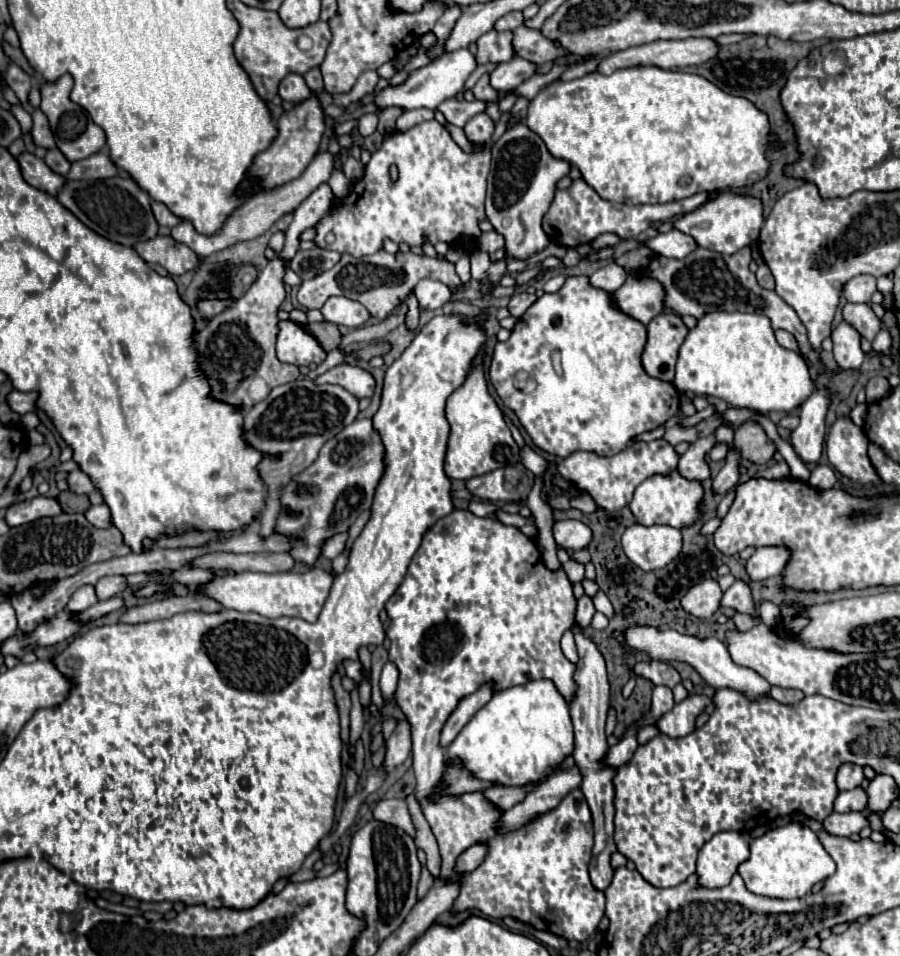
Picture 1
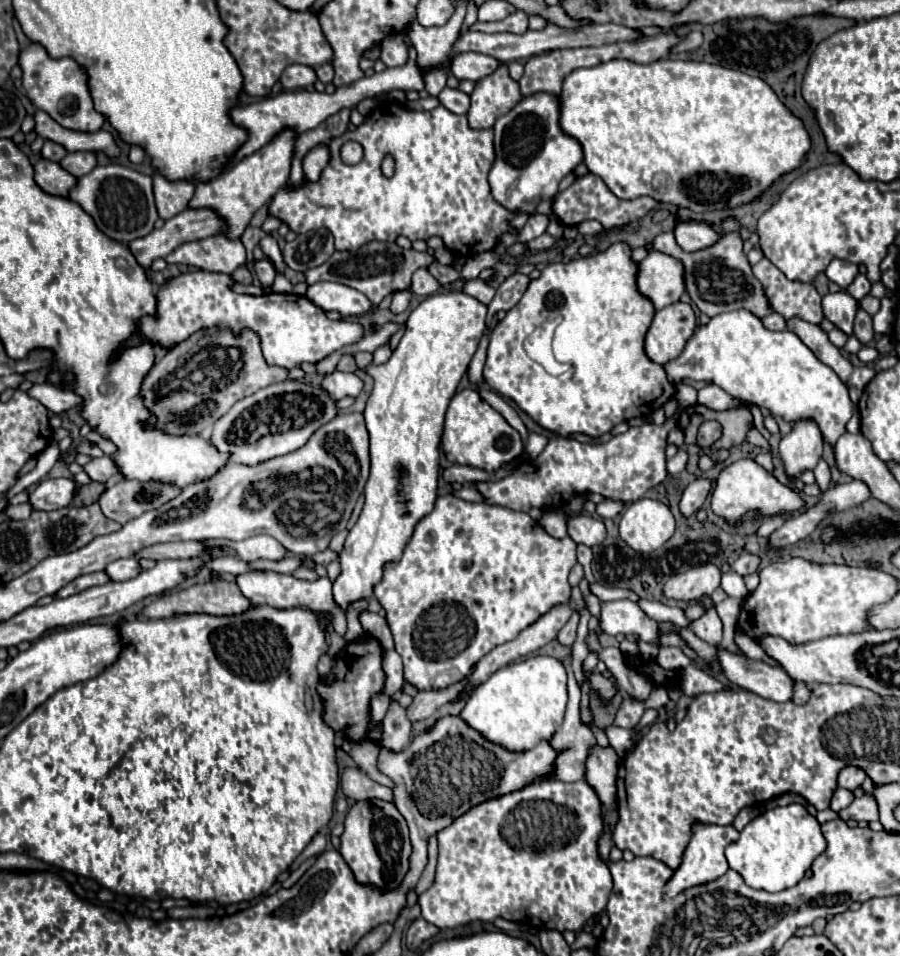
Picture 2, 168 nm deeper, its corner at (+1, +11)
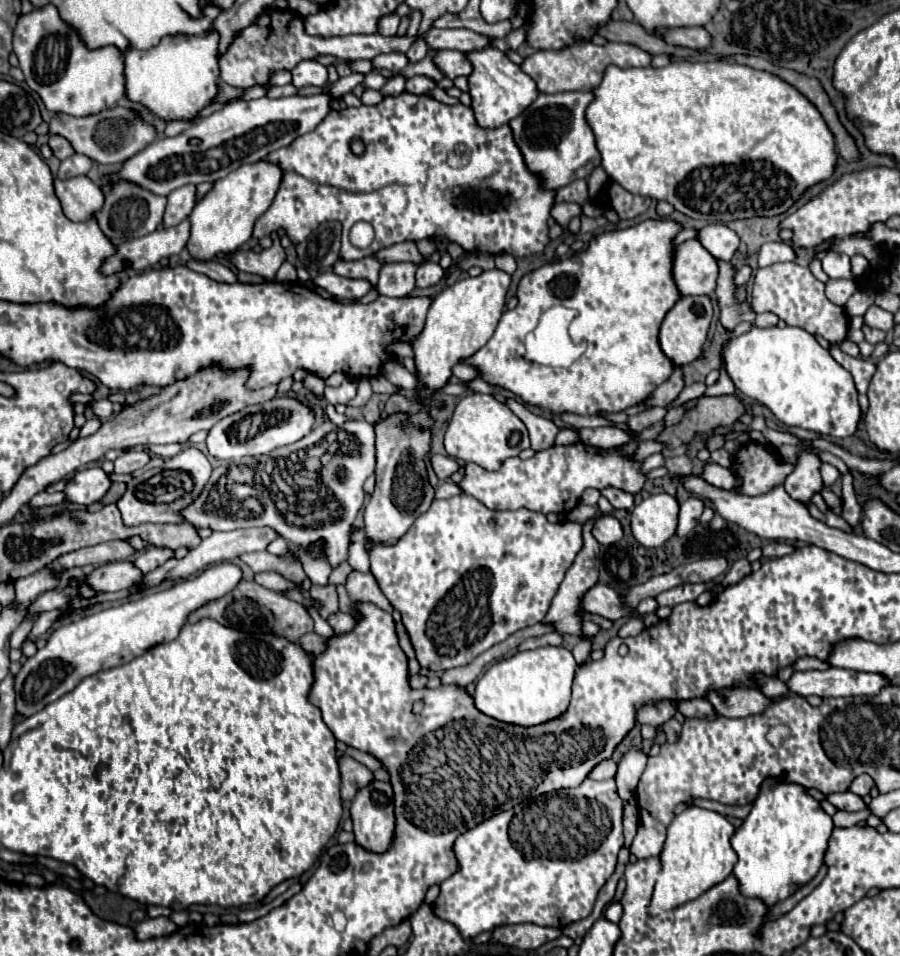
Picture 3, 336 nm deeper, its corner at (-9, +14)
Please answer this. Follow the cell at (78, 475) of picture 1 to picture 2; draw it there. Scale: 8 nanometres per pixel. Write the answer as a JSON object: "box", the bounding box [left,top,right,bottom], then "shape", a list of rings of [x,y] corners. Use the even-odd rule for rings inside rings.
{"box":[83,455,115,483],"shape":[[[107,455],[99,457],[99,459],[91,459],[87,465],[83,465],[85,473],[91,477],[91,481],[99,481],[105,483],[111,475],[115,475],[115,463],[111,463],[111,459]]]}

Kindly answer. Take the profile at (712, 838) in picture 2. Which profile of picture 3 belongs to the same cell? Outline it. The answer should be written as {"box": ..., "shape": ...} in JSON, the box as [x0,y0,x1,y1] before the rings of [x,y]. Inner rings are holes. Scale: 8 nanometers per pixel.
{"box":[647,806,737,916],"shape":[[[691,806],[677,814],[667,828],[667,838],[659,854],[661,872],[657,876],[653,896],[647,908],[649,916],[657,916],[663,910],[671,910],[689,900],[695,900],[711,886],[725,880],[737,864],[737,854],[733,852],[729,842],[733,832],[735,826],[725,816],[711,810]]]}

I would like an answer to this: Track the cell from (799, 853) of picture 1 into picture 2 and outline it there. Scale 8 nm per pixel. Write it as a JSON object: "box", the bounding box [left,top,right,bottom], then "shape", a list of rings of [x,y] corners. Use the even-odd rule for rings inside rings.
{"box":[725,803,827,893],"shape":[[[791,803],[775,807],[745,825],[741,837],[725,849],[725,857],[729,867],[739,871],[749,887],[775,893],[797,885],[825,849],[827,841],[819,829],[819,821],[803,805]]]}

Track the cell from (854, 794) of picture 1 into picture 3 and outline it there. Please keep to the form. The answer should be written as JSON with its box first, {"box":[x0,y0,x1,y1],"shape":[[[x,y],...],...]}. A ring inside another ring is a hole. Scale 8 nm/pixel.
{"box":[827,792,865,812],"shape":[[[841,792],[841,794],[829,794],[827,800],[845,812],[857,812],[857,810],[865,810],[865,802],[861,796],[853,796],[853,792]]]}

